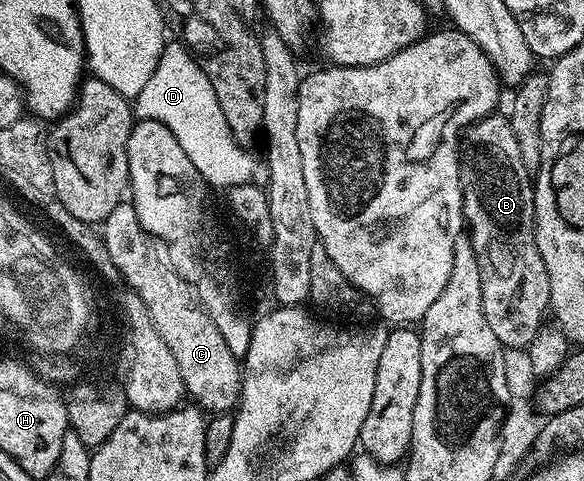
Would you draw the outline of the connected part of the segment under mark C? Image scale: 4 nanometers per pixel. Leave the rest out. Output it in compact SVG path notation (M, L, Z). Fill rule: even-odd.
M131 201L121 202L102 224L102 241L106 252L110 252L110 260L120 270L120 278L125 282L131 293L138 295L142 304L146 304L146 312L150 312L150 320L154 320L154 328L158 328L158 336L166 340L166 348L174 352L174 360L178 360L178 372L182 372L184 393L195 405L209 415L226 414L235 411L240 400L240 379L242 377L242 362L230 352L222 332L214 324L201 301L196 296L191 284L174 268L168 255L168 245L161 238L156 238L138 220L138 212Z

